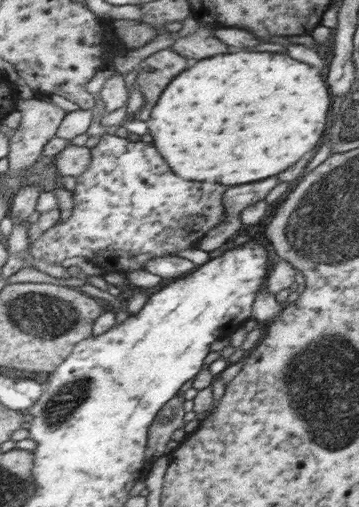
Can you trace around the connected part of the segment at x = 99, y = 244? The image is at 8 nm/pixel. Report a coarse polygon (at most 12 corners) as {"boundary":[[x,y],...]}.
{"boundary":[[104,134],[30,254],[147,268],[227,219],[226,188]]}

